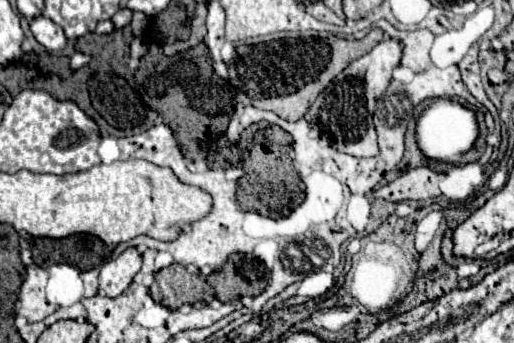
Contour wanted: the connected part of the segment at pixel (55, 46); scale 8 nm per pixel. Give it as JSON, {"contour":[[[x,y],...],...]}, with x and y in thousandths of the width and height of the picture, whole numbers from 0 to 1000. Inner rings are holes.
{"contour":[[[70,47],[58,58],[58,87],[66,111],[93,146],[121,146],[128,134],[125,87],[89,47]]]}

